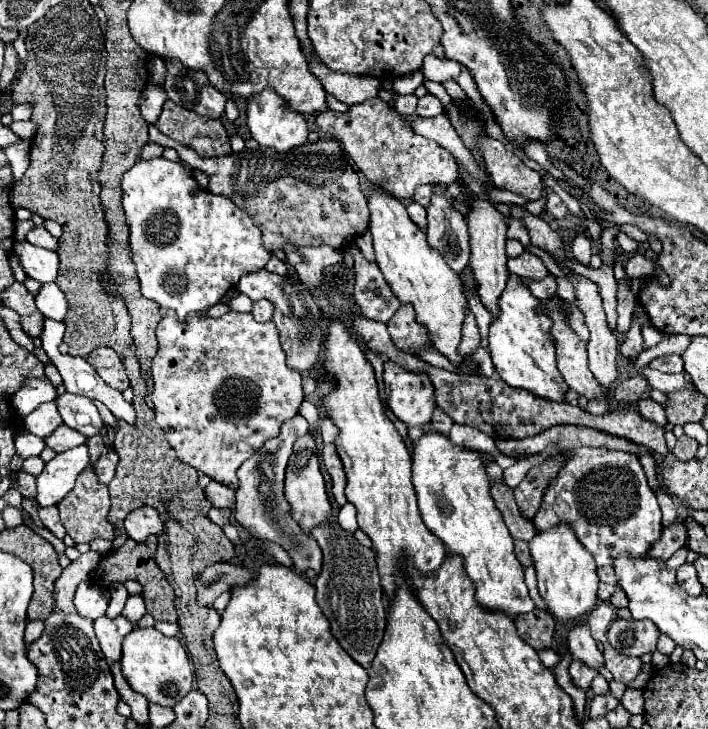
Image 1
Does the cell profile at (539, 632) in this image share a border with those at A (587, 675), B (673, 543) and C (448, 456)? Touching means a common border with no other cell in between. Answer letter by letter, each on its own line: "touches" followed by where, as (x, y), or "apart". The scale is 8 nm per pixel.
A: apart
B: apart
C: touches (524, 613)

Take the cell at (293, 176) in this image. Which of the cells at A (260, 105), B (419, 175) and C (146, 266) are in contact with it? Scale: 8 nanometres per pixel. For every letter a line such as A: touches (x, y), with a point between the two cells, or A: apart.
A: touches (286, 151)
B: touches (337, 141)
C: touches (246, 214)

